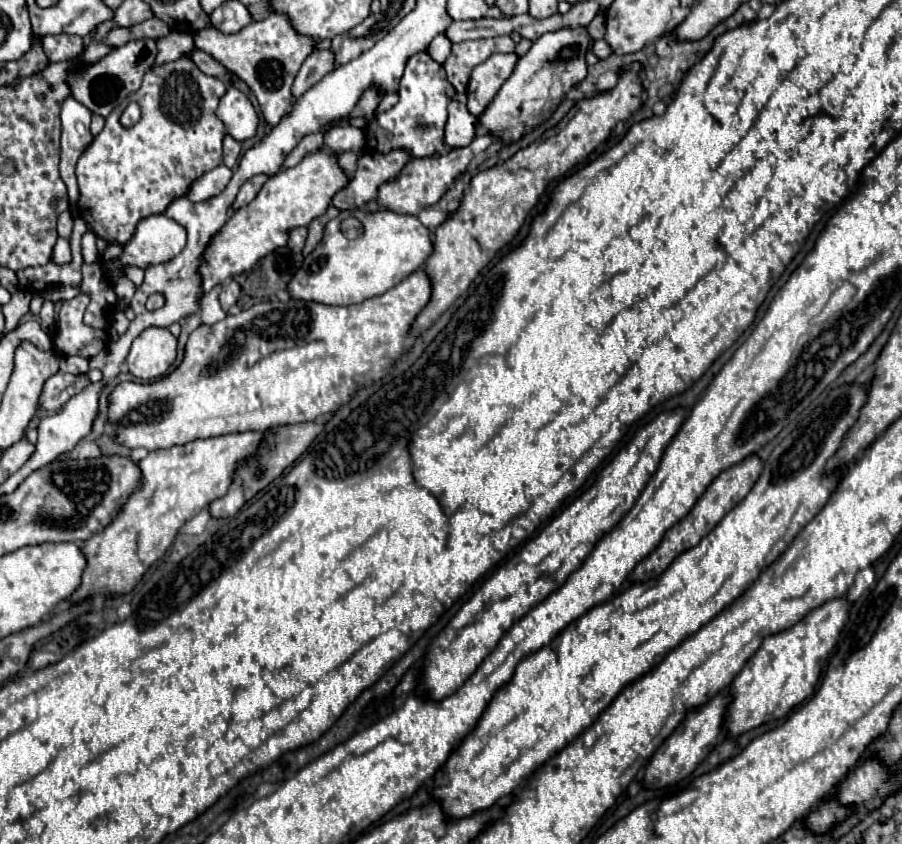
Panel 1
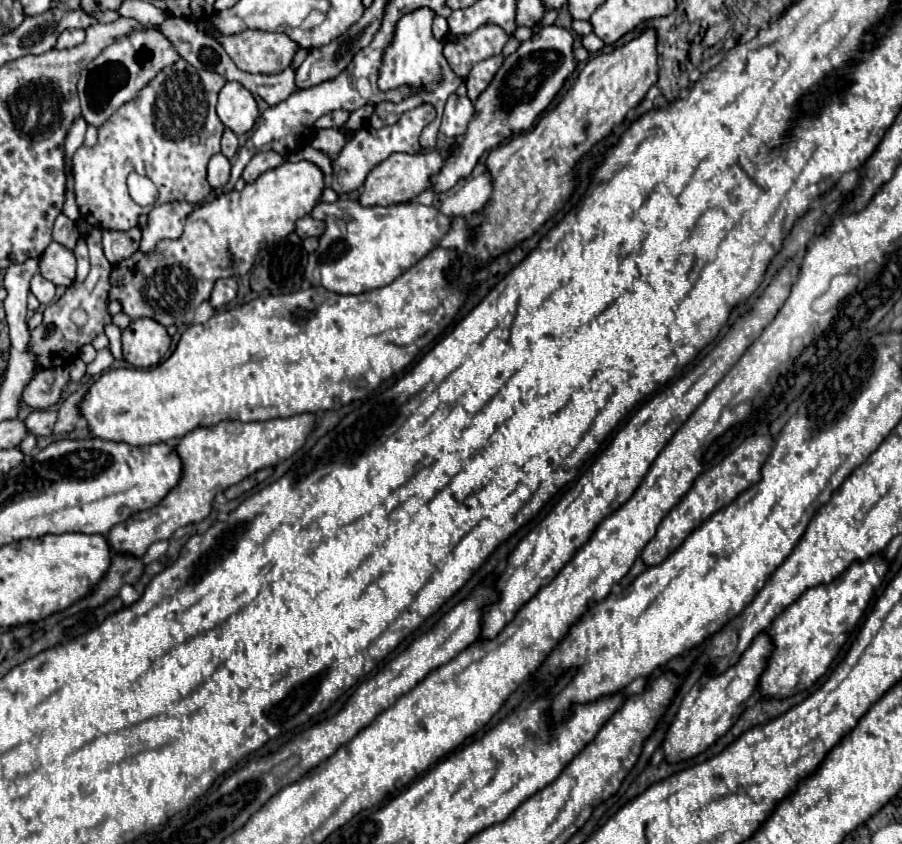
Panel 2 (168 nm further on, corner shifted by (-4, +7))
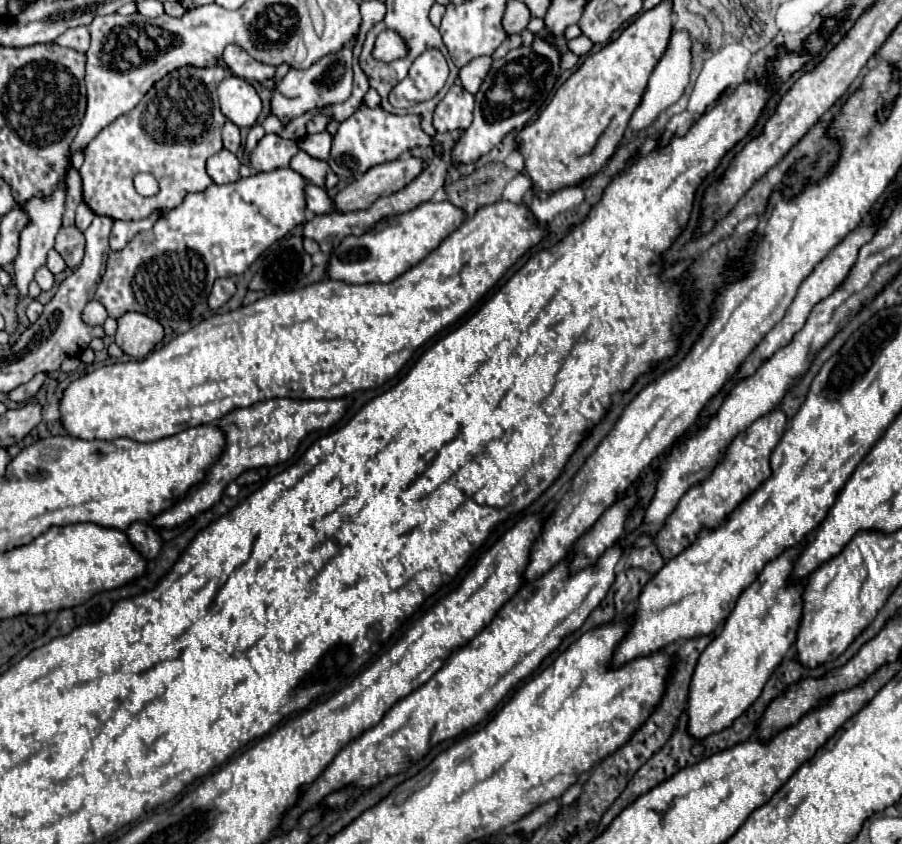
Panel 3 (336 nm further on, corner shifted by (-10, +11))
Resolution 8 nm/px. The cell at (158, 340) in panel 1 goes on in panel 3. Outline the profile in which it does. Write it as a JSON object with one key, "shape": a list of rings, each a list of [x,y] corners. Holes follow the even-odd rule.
{"shape":[[[126,313],[118,319],[116,345],[134,359],[144,359],[164,339],[164,327],[142,313]]]}

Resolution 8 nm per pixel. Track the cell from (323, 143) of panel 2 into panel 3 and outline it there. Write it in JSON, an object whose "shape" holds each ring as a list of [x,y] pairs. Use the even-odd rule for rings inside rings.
{"shape":[[[322,131],[322,133],[316,133],[316,135],[306,135],[298,145],[300,145],[300,149],[304,149],[308,155],[326,161],[328,155],[330,155],[332,139],[334,139],[334,137],[332,137],[328,131]]]}

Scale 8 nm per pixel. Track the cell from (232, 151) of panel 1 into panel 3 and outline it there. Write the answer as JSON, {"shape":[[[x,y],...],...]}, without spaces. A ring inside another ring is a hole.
{"shape":[[[228,121],[228,123],[222,127],[222,139],[224,139],[224,149],[228,149],[228,151],[232,151],[232,153],[238,153],[242,139],[240,139],[238,127],[236,127],[232,121]]]}

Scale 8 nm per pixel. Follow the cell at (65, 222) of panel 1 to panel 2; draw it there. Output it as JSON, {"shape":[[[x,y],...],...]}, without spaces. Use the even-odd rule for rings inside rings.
{"shape":[[[58,215],[54,221],[52,237],[54,237],[54,241],[58,241],[60,245],[64,245],[66,249],[72,251],[76,241],[80,239],[80,233],[78,233],[78,227],[74,221],[70,221],[66,215]]]}

